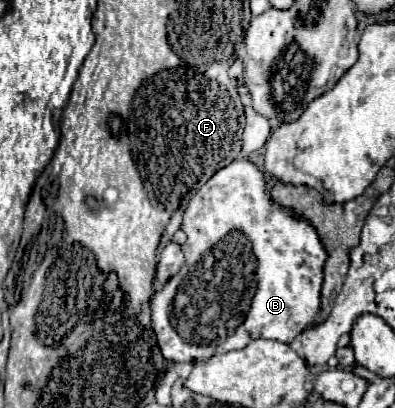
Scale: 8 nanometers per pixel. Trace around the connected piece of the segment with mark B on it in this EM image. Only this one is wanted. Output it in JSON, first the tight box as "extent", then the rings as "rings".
{"extent":[152,160,326,362],"rings":[[[234,160],[232,164],[228,164],[226,168],[218,170],[188,202],[186,212],[184,212],[184,220],[182,220],[182,230],[186,232],[188,240],[182,246],[186,262],[180,268],[180,272],[176,276],[172,276],[164,288],[160,292],[154,294],[152,298],[152,328],[156,332],[156,342],[158,348],[162,352],[162,356],[170,362],[190,362],[190,360],[206,360],[214,354],[224,354],[230,350],[240,350],[246,348],[252,340],[256,338],[266,338],[266,340],[278,340],[284,344],[290,344],[298,334],[302,334],[316,318],[318,310],[320,310],[320,286],[322,286],[322,266],[326,260],[326,250],[316,234],[316,230],[304,220],[294,216],[290,210],[276,206],[270,200],[270,194],[266,192],[266,182],[264,182],[264,174],[248,160]]]}

